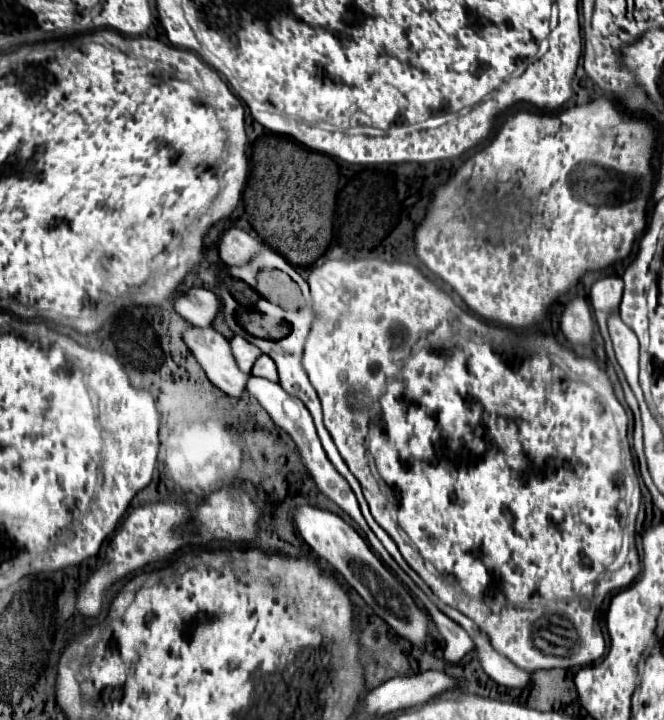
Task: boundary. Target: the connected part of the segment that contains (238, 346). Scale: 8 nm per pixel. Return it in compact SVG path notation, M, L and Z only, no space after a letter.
M235 335L235 337L231 339L231 349L233 349L233 353L235 353L235 359L237 359L241 371L245 371L245 373L249 373L251 367L253 367L253 363L263 355L263 353L259 353L259 349L257 349L255 345L251 345L251 343L249 343L245 337L241 337L241 335Z

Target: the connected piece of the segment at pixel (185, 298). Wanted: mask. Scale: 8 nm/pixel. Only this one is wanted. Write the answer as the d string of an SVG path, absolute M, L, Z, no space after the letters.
M189 289L175 299L177 313L195 327L211 327L221 311L219 297L209 289Z

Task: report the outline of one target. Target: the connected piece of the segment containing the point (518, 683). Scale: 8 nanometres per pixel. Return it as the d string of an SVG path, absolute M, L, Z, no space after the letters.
M441 605L439 609L441 609L445 615L449 615L453 621L457 621L457 623L471 635L471 639L475 641L475 647L477 647L477 651L479 651L481 665L483 665L485 673L487 673L493 681L497 681L497 683L503 685L503 687L513 687L513 689L525 687L525 685L529 683L531 673L519 669L519 667L513 665L507 657L503 657L499 651L495 651L493 645L491 645L491 641L489 641L489 637L487 637L469 617L465 617L461 611L457 611L457 609L449 607L449 605Z

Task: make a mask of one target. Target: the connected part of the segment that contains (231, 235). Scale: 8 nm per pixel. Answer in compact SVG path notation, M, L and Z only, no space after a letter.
M227 229L219 245L219 255L227 265L247 265L263 249L261 241L241 229Z

